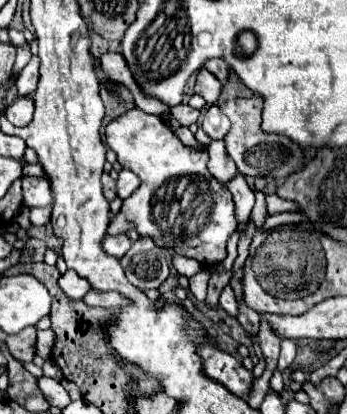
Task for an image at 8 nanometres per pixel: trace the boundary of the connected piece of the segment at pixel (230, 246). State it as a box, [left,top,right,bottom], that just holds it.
[217,231,239,271]

